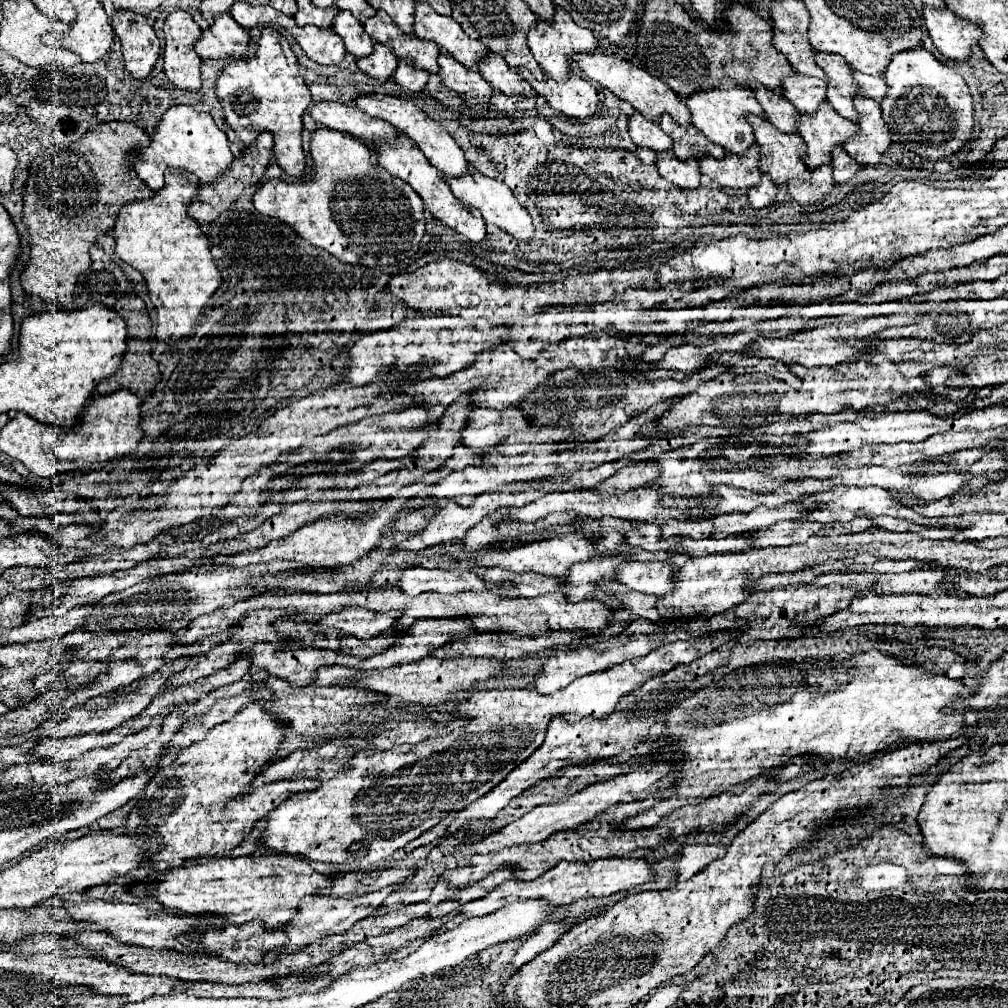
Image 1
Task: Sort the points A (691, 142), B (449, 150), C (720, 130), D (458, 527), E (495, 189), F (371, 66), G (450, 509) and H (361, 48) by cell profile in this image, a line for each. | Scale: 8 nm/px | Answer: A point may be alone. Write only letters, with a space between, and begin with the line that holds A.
A
B
C
D G
E
F
H

